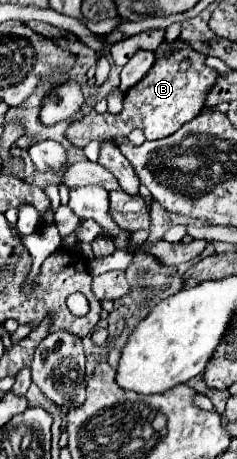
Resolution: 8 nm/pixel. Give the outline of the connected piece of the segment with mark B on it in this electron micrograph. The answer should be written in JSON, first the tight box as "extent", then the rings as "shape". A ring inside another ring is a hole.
{"extent":[67,38,219,148],"shape":[[[177,38],[175,42],[163,42],[155,50],[155,64],[151,66],[147,76],[125,92],[123,110],[117,116],[111,114],[111,112],[99,114],[95,110],[91,110],[89,114],[85,114],[83,118],[75,120],[69,126],[67,138],[75,146],[83,148],[91,140],[101,142],[101,140],[107,140],[107,138],[129,136],[129,132],[135,130],[135,128],[141,128],[145,132],[147,140],[159,140],[159,138],[171,136],[175,130],[179,130],[185,122],[193,120],[203,110],[207,94],[211,92],[213,84],[219,78],[219,74],[213,68],[205,66],[205,58],[207,56],[193,50],[181,38]],[[187,56],[193,60],[193,70],[189,72],[189,76],[181,74],[181,70],[179,70],[179,62]]]}

